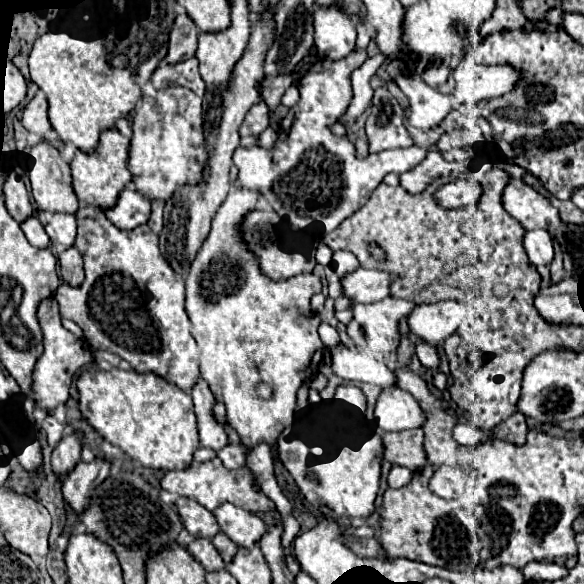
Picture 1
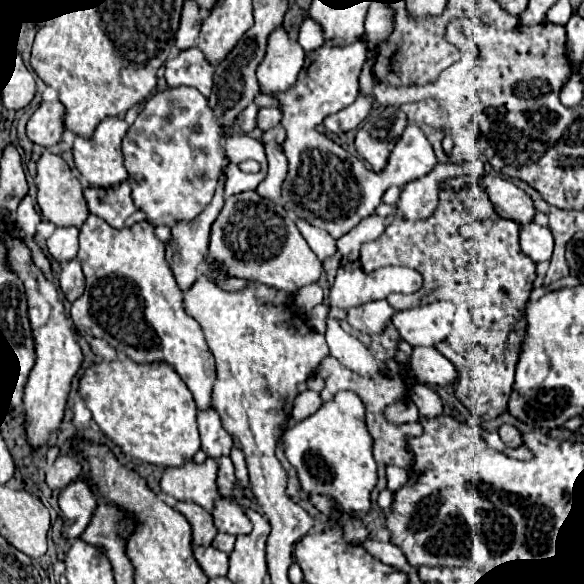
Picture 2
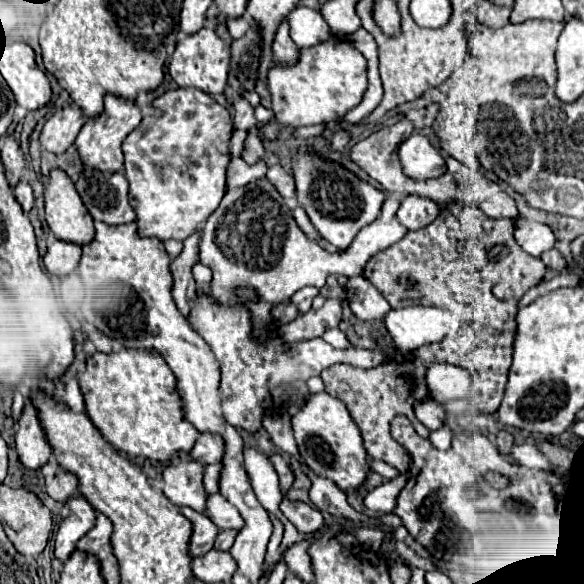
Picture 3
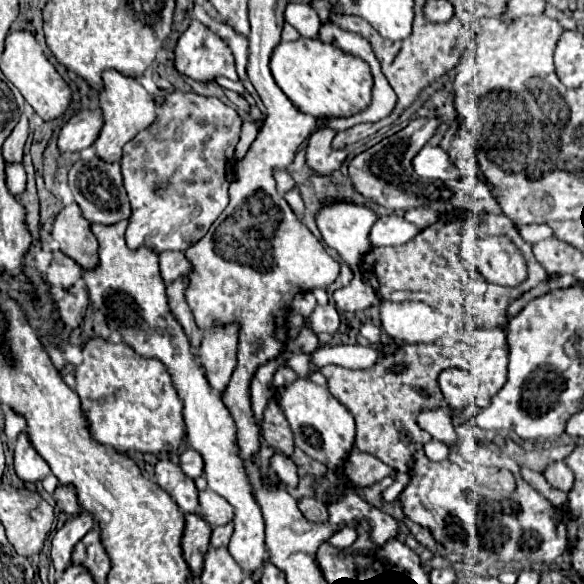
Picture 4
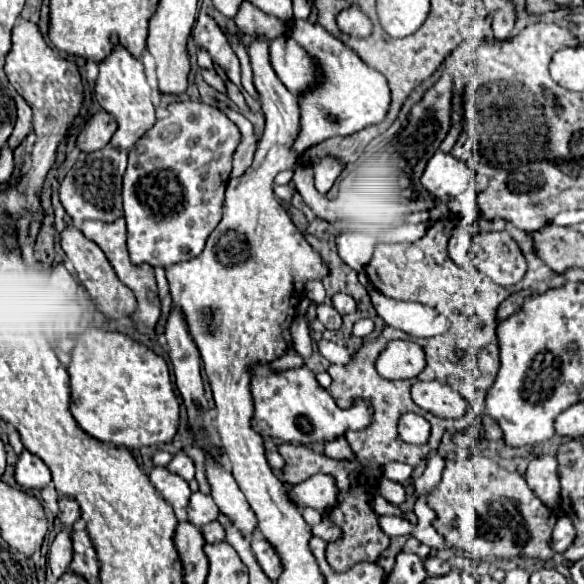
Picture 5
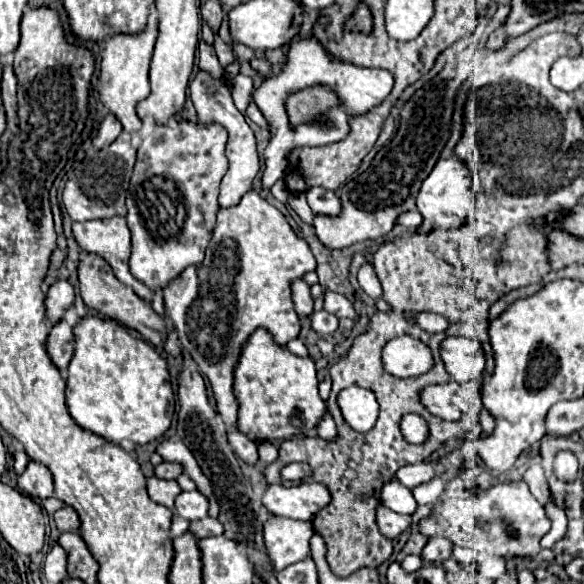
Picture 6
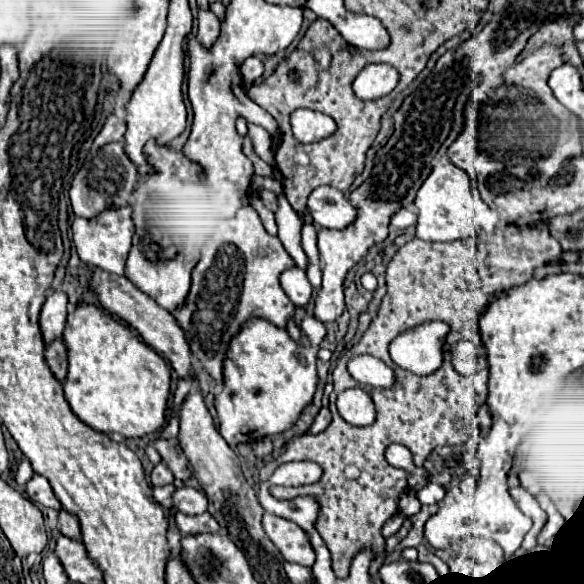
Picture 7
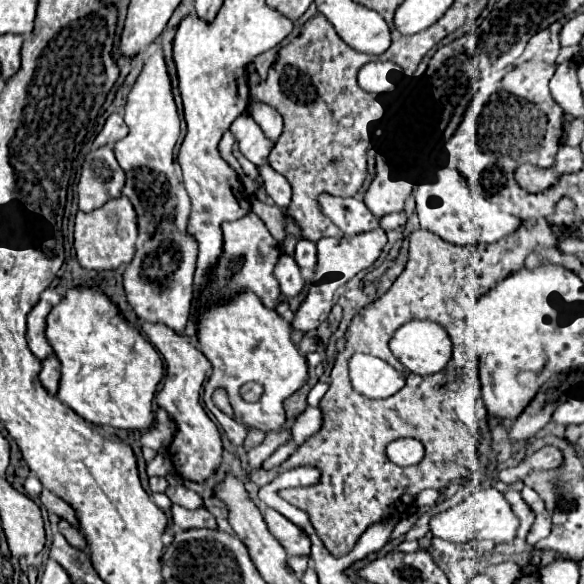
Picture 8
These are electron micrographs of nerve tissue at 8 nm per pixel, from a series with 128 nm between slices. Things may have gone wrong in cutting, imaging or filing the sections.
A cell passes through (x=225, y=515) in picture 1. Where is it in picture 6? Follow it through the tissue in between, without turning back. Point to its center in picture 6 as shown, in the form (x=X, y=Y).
(x=192, y=505)

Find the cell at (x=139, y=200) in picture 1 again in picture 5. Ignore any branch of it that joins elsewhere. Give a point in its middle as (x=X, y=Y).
(x=93, y=191)

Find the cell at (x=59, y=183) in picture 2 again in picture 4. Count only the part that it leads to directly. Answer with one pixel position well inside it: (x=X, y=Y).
(x=73, y=232)

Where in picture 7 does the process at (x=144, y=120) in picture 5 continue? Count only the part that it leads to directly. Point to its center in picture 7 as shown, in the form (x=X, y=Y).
(x=136, y=40)

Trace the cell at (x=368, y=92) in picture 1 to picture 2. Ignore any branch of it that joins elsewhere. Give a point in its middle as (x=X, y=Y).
(x=344, y=121)

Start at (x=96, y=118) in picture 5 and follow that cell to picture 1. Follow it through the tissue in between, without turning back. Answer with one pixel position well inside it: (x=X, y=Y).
(x=36, y=119)

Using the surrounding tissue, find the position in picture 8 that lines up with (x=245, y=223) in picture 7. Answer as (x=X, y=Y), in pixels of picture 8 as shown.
(x=245, y=223)

